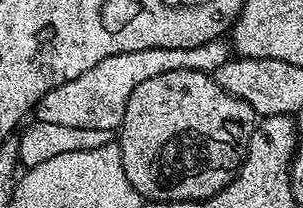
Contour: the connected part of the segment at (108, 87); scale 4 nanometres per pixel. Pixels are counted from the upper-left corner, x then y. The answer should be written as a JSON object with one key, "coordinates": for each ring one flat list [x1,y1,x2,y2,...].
{"coordinates":[[222,38,191,48,153,48,132,50,128,54,112,54,112,58,96,62,92,70,84,70,80,78,72,78,72,82,64,82,64,86,48,90,44,98,40,98,36,119,59,126,118,130,122,126,128,98,132,90,140,86,140,82,148,82,148,78,156,78,156,74,168,74,168,70,196,70,213,74,225,60,231,59,231,56,231,45]]}

